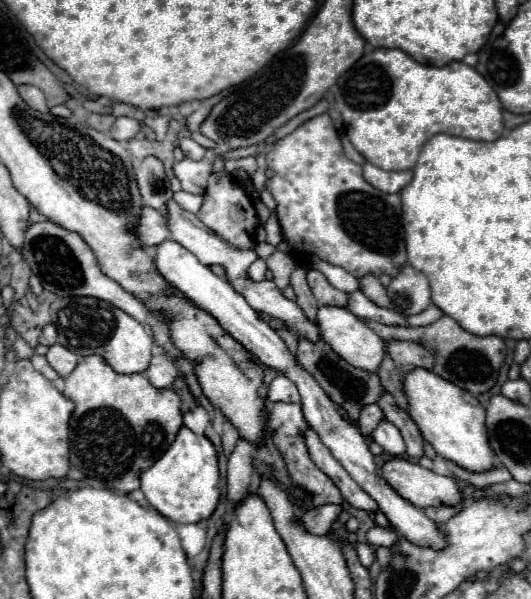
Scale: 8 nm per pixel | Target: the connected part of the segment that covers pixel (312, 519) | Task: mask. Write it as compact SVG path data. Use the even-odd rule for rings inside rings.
M324 504L324 506L318 506L318 508L310 508L300 518L300 522L312 534L328 534L330 526L338 520L342 510L344 508L340 504Z

